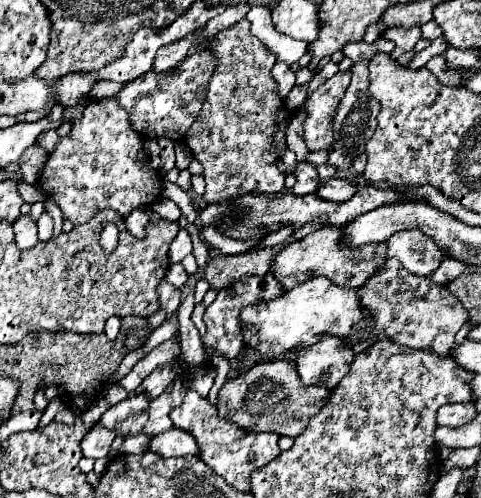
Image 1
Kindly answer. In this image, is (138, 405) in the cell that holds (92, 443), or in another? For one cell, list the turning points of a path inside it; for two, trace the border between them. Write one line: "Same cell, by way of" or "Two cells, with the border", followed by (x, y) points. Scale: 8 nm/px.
Two cells, with the border (93, 427), (102, 426), (108, 428), (110, 431), (115, 431), (117, 435)

